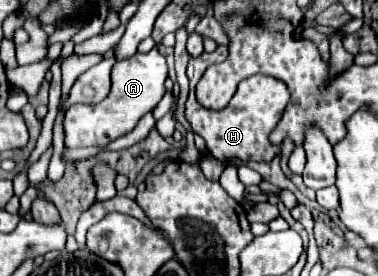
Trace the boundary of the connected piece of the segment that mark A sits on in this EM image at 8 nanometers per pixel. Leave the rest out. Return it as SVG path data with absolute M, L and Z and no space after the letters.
M158 45L148 53L134 53L124 61L116 61L110 73L110 93L96 105L72 105L64 119L64 143L68 148L100 146L106 147L110 141L130 133L136 123L150 113L164 97L164 81L168 77L168 67Z

